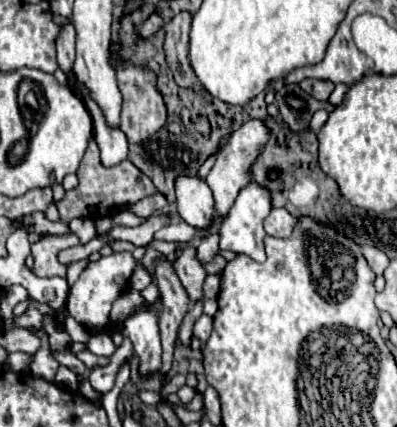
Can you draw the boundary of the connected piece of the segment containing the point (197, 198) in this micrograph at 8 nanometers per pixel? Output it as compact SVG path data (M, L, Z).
M180 176L176 178L176 204L178 214L190 226L208 228L214 216L214 198L208 184L196 176Z

